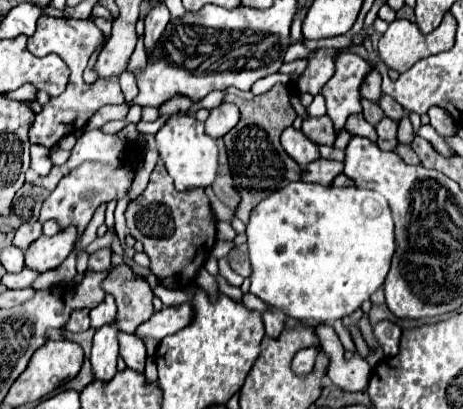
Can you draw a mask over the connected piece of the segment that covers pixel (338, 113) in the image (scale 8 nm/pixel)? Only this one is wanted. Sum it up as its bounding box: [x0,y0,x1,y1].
[321,53,371,129]

